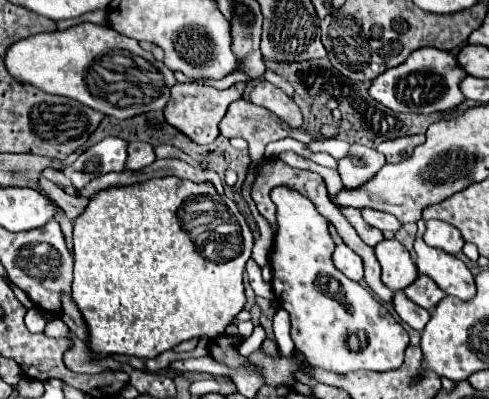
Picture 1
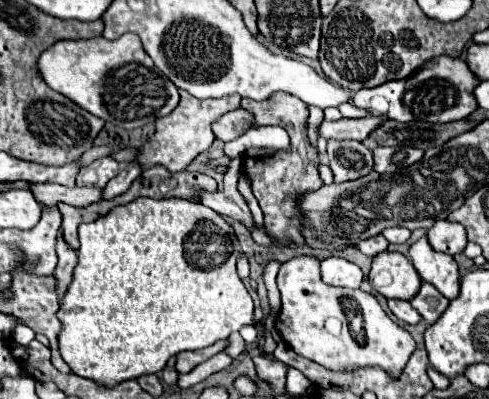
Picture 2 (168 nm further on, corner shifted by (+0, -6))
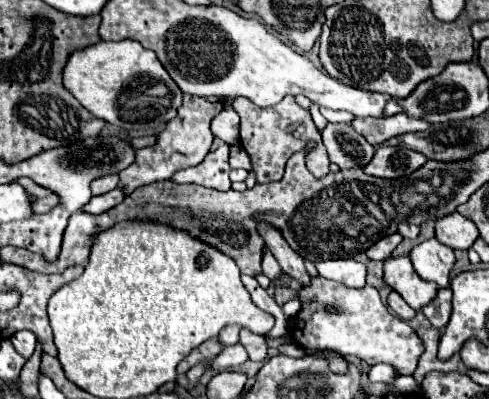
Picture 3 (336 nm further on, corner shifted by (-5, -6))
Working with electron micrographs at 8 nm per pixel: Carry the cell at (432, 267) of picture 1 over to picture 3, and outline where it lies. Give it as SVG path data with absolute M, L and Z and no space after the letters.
M428 239L410 251L410 259L422 279L432 281L438 287L450 287L450 271L456 263L452 249L436 239Z

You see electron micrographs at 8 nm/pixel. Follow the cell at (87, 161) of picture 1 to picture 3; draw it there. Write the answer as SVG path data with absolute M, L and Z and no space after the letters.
M104 175L92 181L92 195L102 195L118 185L118 175Z

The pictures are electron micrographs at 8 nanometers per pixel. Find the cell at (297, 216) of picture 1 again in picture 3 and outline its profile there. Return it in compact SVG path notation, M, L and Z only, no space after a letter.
M316 275L312 277L310 285L300 287L296 293L302 309L288 321L288 333L298 347L336 351L346 357L358 357L368 365L388 363L398 369L400 375L414 373L424 351L422 341L406 321L392 315L384 307L378 289L370 285L362 289L350 289Z

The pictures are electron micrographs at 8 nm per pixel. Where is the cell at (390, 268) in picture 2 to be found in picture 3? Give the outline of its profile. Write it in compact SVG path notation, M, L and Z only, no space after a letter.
M408 255L402 257L388 257L384 261L384 283L400 293L412 309L420 311L428 301L434 299L438 287L436 283L428 283L416 275L412 261Z

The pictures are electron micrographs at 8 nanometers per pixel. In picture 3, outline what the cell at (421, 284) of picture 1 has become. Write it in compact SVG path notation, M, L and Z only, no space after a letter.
M438 289L436 297L428 305L422 307L422 313L428 317L428 321L436 329L442 329L448 323L450 311L452 311L452 291L450 289Z

